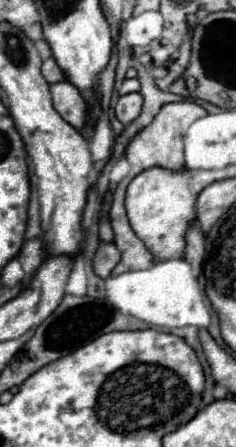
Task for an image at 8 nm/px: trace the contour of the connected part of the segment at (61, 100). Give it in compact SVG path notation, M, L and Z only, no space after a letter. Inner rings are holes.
M62 81L50 85L50 91L54 109L62 115L62 119L68 121L74 129L82 131L88 125L88 103L80 89L68 81Z

